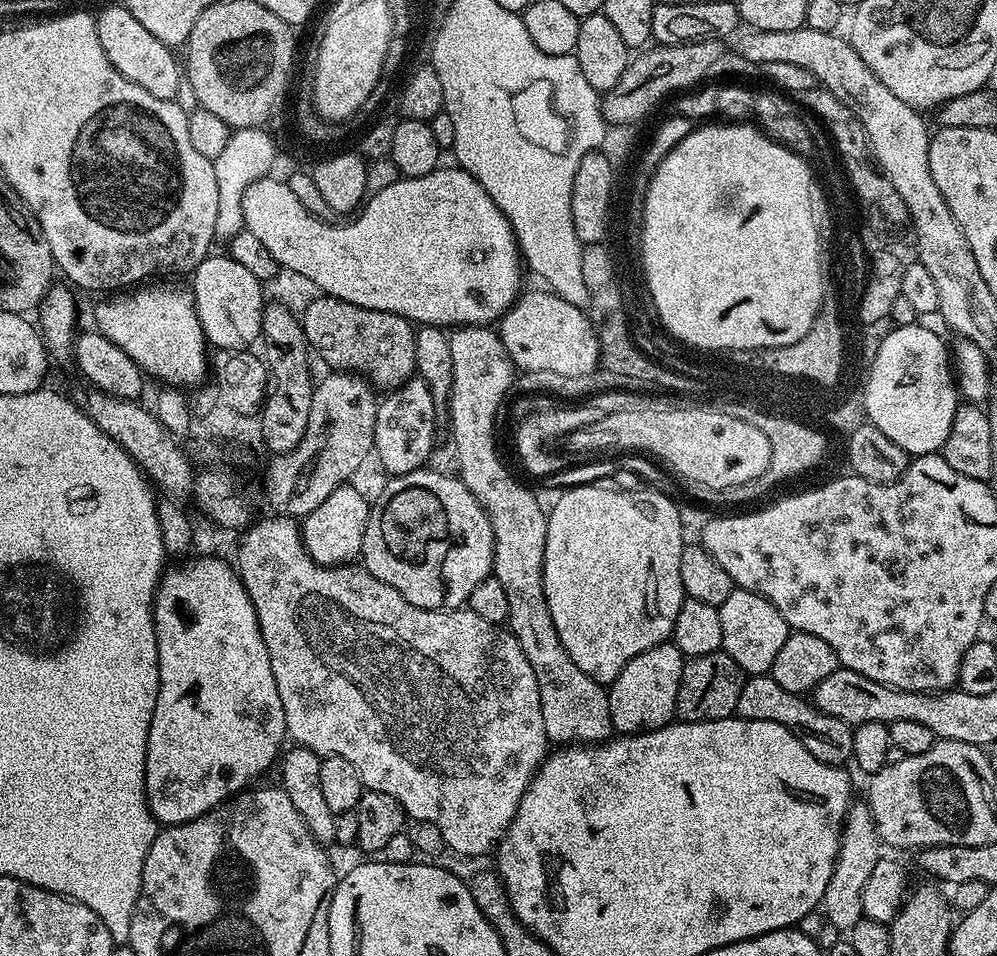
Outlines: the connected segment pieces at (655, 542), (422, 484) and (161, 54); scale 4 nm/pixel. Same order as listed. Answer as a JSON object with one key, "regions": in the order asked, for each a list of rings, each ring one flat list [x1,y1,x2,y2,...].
{"regions":[[[593,483,561,491,556,496,558,497,556,505,550,508,550,511,547,513,548,529,546,530,546,554,544,555,544,593,546,594,546,602,550,606,550,618,554,618,554,626,558,630,558,638,562,638,562,646,566,646,566,654,570,654,570,658,574,658,574,666,578,666,578,670,582,670,587,676,597,680,598,683,607,686,614,682,614,678,618,678,618,674,622,674,622,666,626,666,626,662,630,662,630,658,638,658,638,654,642,654,654,646,665,643,671,637,674,618,678,618,678,610,686,599,684,587,682,586,682,574,680,573,680,559,682,558,682,550,686,546,686,539,684,540,684,524,680,521,680,512,676,509,675,502,671,500,671,495,659,490,648,490,650,492,619,492,616,488,600,487,604,486,597,486]],[[425,466,410,474,385,479,384,489,377,494,376,501,371,501,368,509,364,541,360,547,362,567,371,576,386,582,386,586,394,586,406,602,431,612,465,607,474,586,492,575,494,534,490,518,464,481,452,476]],[[123,6,104,8,96,16,98,42,102,42,102,50,106,50,106,58,130,82,142,86,154,98,175,100,178,94,178,82,182,77,182,64,176,61,177,53,158,42,154,34,149,34,142,25,130,14,130,10]]]}

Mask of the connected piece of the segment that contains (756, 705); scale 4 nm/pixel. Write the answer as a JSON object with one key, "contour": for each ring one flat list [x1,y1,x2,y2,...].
{"contour":[[770,674,762,676,749,675,742,686,742,695,738,697,735,715,741,720,765,720,778,722,778,726,786,726,814,758,833,766,844,766,852,760,854,738,853,725,842,722,842,718,834,718,822,710,818,710,811,699,805,698,799,692,782,690,778,682]]}

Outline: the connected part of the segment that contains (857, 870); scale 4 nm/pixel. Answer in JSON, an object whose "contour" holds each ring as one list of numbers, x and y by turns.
{"contour":[[853,803,845,820,845,828,841,832,834,874,831,875,826,894,821,900,821,911,831,927,833,925,838,930,850,932,857,922,864,918,862,890,865,889,874,866,882,858,880,848,882,849,882,841,877,834,867,803]]}

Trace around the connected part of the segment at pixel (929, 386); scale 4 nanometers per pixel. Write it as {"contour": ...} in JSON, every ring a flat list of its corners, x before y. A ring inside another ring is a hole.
{"contour":[[916,323,901,328,893,327,878,347,878,354,870,366,868,384,865,386,865,410,870,423,913,457,930,456,943,449,950,434,950,426,954,426,957,407,958,385,954,379,950,348,945,338,930,334]]}

